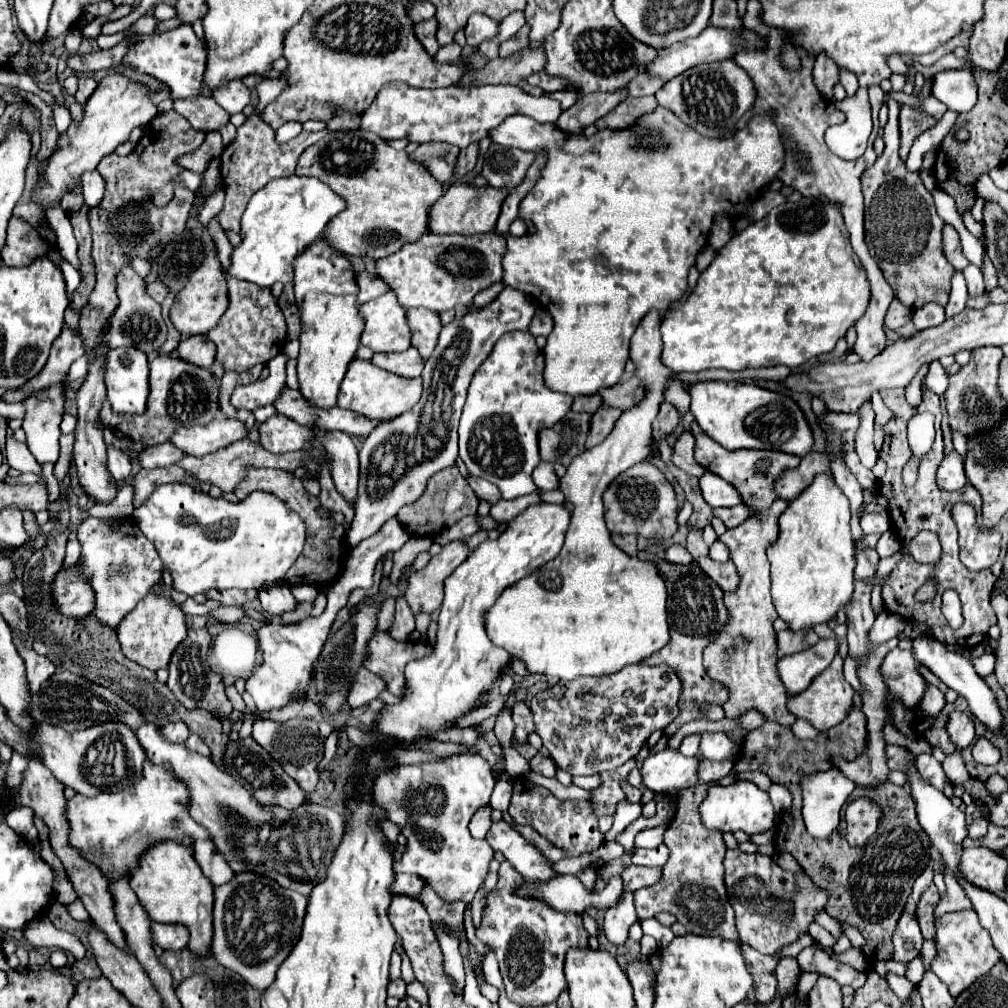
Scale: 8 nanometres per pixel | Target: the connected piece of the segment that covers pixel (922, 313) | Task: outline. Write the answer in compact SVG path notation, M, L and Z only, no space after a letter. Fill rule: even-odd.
M928 303L916 309L912 315L914 327L934 327L934 325L940 325L944 319L946 319L944 307L938 307L936 303Z

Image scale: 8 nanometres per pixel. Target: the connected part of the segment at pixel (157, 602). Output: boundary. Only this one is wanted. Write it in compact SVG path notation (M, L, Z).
M148 593L148 597L144 597L144 601L140 601L140 605L136 605L136 609L132 611L132 615L128 615L120 627L118 627L118 641L122 645L122 653L136 661L138 665L146 667L146 669L166 669L172 649L176 649L176 645L180 641L184 641L188 633L188 625L186 625L186 615L182 611L182 607L164 597L162 593Z

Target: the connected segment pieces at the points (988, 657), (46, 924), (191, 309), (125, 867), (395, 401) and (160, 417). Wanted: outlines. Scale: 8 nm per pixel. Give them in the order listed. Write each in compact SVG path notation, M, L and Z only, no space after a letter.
M969 649L962 650L963 655L972 663L976 672L981 676L986 676L994 671L995 655L992 652L986 652L981 657L971 658Z
M40 915L40 917L32 919L26 925L24 935L26 935L26 939L34 947L56 947L56 949L64 949L64 951L70 951L76 959L82 959L84 953L86 953L84 945L80 943L80 939L76 935L56 929L46 915Z
M210 251L206 255L206 259L202 261L202 265L198 267L198 271L192 273L186 289L182 289L176 295L174 305L170 309L170 319L182 335L200 335L200 333L208 333L208 329L212 329L216 325L216 321L222 317L222 313L226 309L228 309L226 277L222 275L216 251Z
M146 761L144 777L134 787L128 787L120 793L100 793L98 797L74 795L68 799L68 821L72 825L72 845L82 851L82 855L96 863L106 877L120 877L122 873L130 873L140 855L152 847L156 841L180 841L192 843L194 857L202 867L202 873L210 879L214 887L228 883L234 873L220 857L212 841L208 841L208 833L204 827L196 825L186 811L188 791L180 781L174 779L170 765L154 765Z
M352 359L348 365L346 377L340 385L338 393L338 405L344 409L352 409L360 415L366 415L370 419L394 419L406 411L410 411L422 395L422 379L404 379L400 375L394 375L390 371L384 371L370 361L364 359Z
M156 355L150 359L150 397L148 397L148 413L144 417L116 417L108 409L108 401L102 409L102 423L106 427L114 427L128 435L132 441L142 443L144 447L152 447L164 443L182 427L194 427L200 423L208 423L216 417L220 409L220 379L214 377L208 369L192 365L178 355Z

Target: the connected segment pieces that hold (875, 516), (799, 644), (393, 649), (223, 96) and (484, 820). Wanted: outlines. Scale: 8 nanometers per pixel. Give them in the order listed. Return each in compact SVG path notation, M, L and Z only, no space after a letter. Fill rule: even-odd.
M864 513L860 519L862 531L868 533L884 533L890 527L890 517L888 513Z
M780 631L776 637L778 643L778 657L784 657L786 653L798 653L804 651L808 647L812 647L818 641L818 635L814 631L806 631L806 633L792 633L792 631Z
M376 631L368 641L364 667L378 675L390 693L400 695L400 687L404 687L404 665L412 659L424 657L426 653L430 653L428 643L398 643L384 631Z
M232 81L228 89L216 89L212 97L218 101L222 109L234 115L234 113L242 113L242 109L250 103L250 89L242 81Z
M484 805L484 807L480 807L476 813L474 813L474 817L472 817L472 821L470 821L470 833L476 837L476 839L484 839L486 837L486 831L490 829L490 813L492 813L492 807L490 805Z

